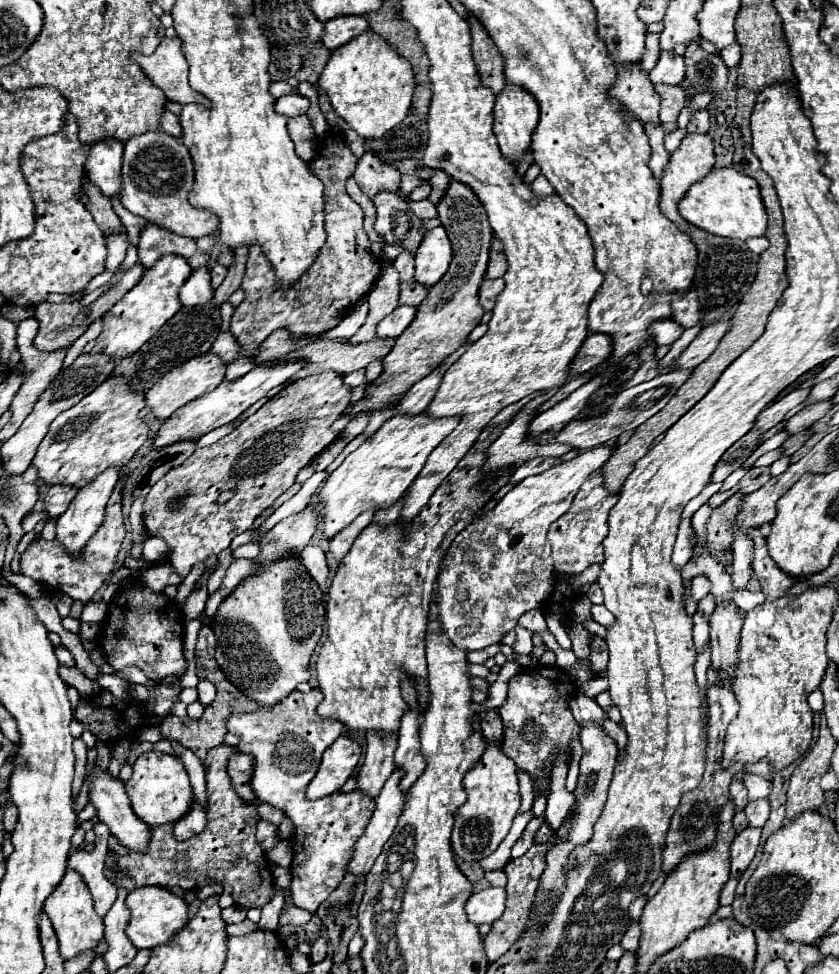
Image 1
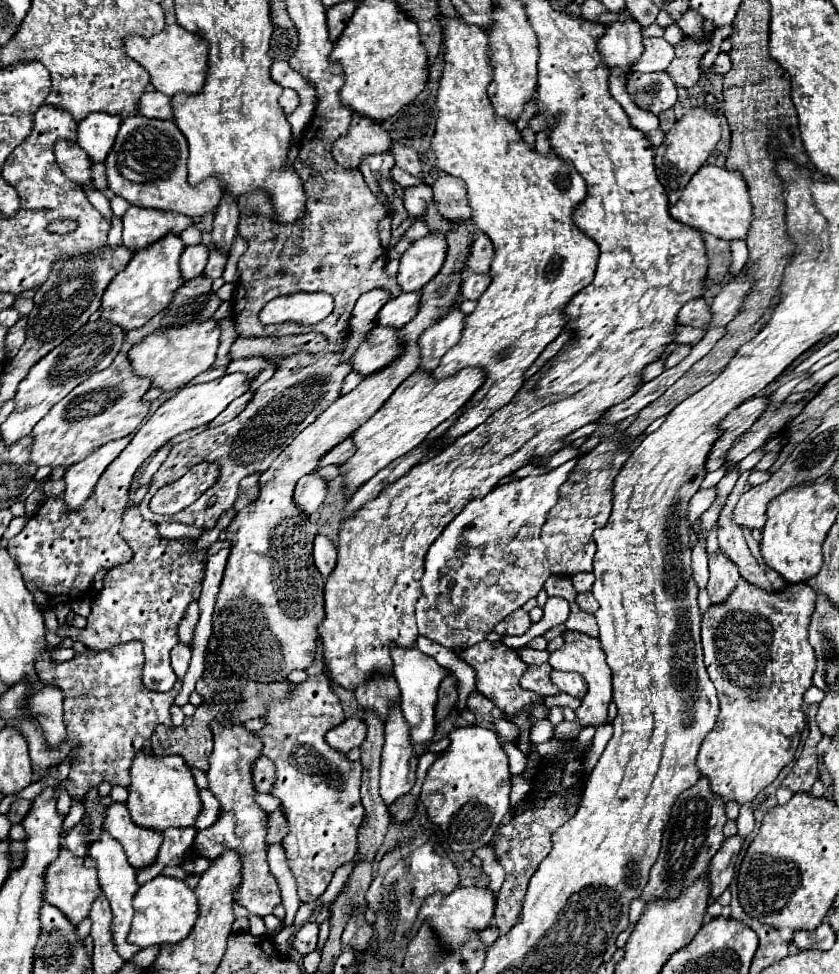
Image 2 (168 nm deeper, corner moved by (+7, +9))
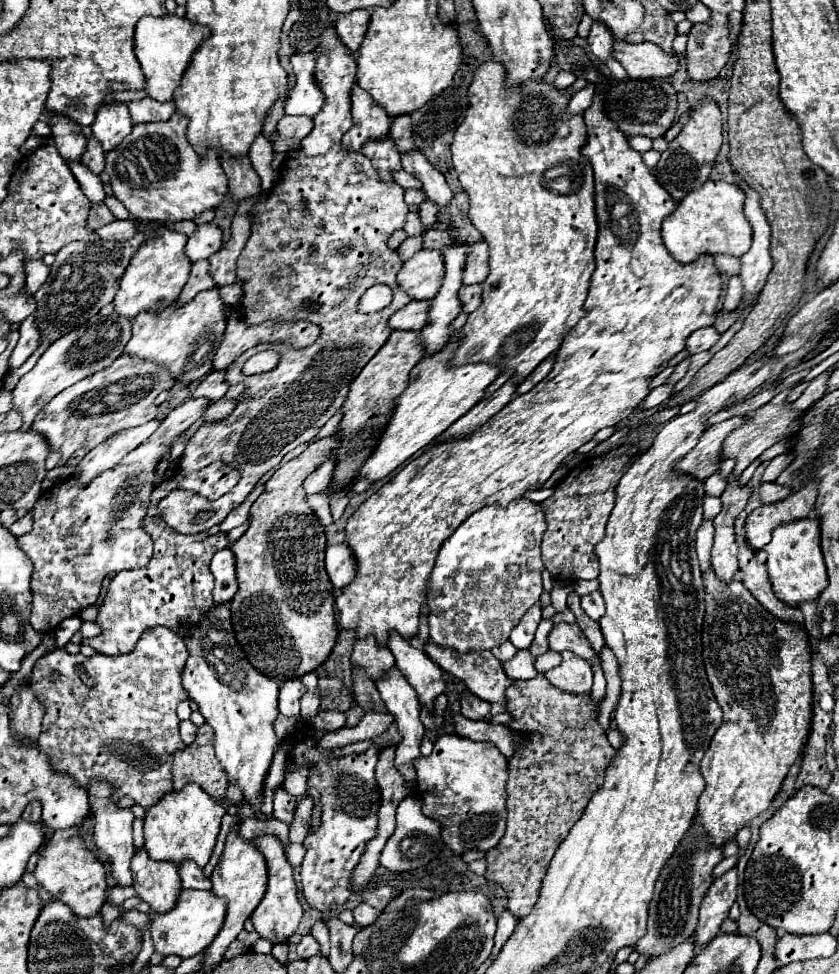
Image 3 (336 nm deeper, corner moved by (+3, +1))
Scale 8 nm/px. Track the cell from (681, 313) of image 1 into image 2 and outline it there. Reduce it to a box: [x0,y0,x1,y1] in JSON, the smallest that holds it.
[679,299,711,329]

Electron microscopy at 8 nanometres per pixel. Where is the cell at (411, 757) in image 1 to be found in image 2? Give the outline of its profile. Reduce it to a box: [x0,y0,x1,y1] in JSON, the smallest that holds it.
[391,647,447,745]

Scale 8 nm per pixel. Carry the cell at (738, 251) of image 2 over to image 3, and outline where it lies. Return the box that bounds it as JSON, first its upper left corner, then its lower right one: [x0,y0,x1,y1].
[721,277,743,311]

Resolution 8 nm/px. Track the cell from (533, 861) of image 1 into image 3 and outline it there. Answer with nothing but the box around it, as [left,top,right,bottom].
[485,673,615,919]

